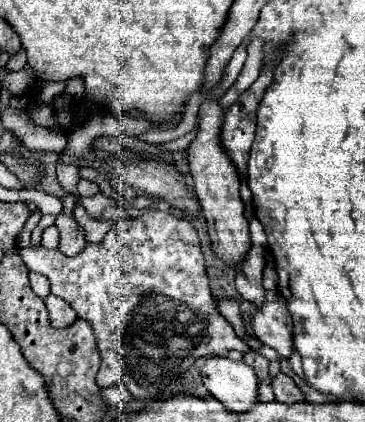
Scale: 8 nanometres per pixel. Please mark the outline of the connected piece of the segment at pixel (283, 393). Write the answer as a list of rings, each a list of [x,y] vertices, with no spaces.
[[[278,373],[274,379],[272,379],[272,387],[274,387],[274,395],[276,395],[276,401],[278,403],[300,403],[304,401],[304,393],[298,389],[298,385],[284,373]]]

